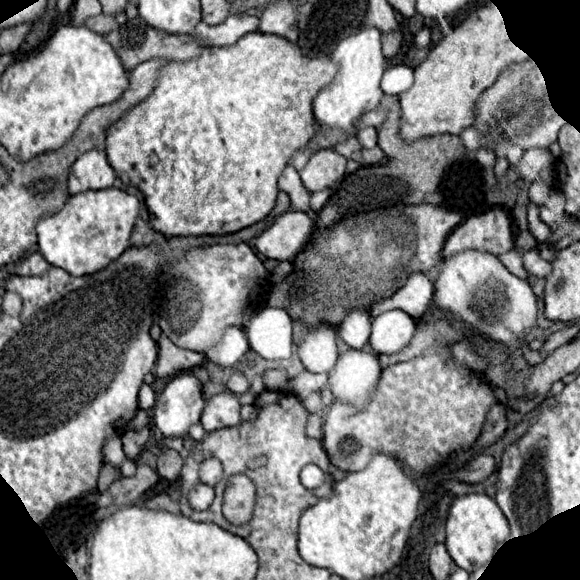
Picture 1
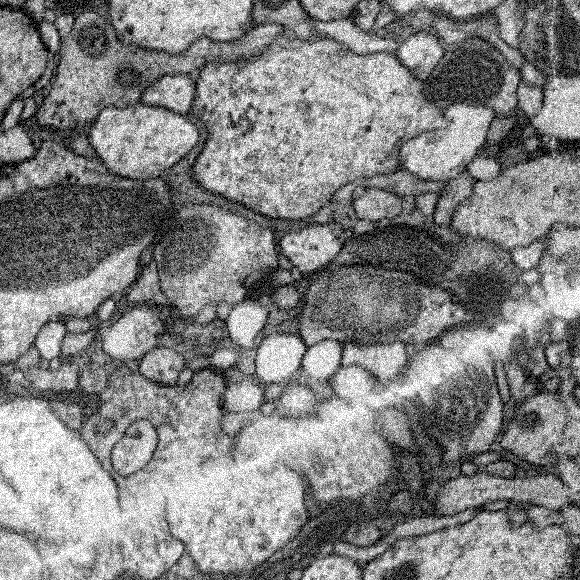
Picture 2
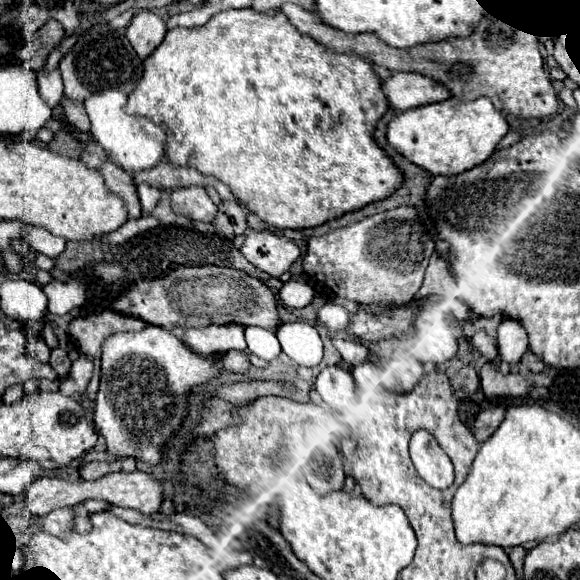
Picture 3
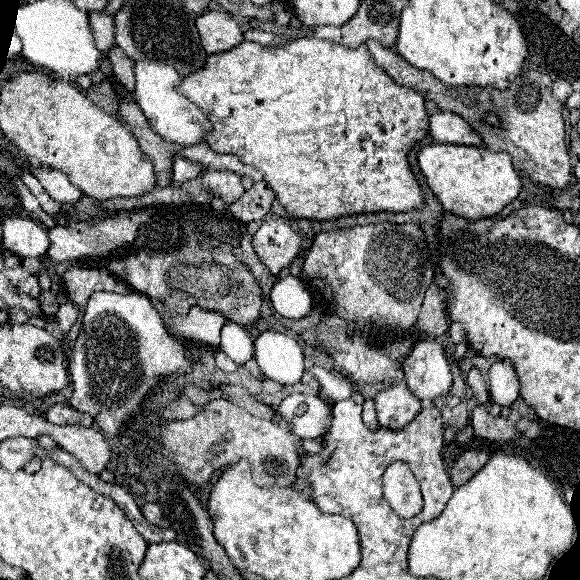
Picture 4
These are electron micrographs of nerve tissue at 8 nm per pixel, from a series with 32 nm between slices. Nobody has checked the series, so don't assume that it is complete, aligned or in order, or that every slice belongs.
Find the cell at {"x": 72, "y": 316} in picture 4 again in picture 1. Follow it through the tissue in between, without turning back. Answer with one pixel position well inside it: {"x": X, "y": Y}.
{"x": 534, "y": 263}

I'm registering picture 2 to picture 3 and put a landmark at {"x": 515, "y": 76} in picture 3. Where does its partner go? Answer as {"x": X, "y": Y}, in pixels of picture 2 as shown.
{"x": 81, "y": 85}

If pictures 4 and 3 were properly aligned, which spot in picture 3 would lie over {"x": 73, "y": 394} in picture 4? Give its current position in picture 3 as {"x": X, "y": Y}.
{"x": 107, "y": 447}

